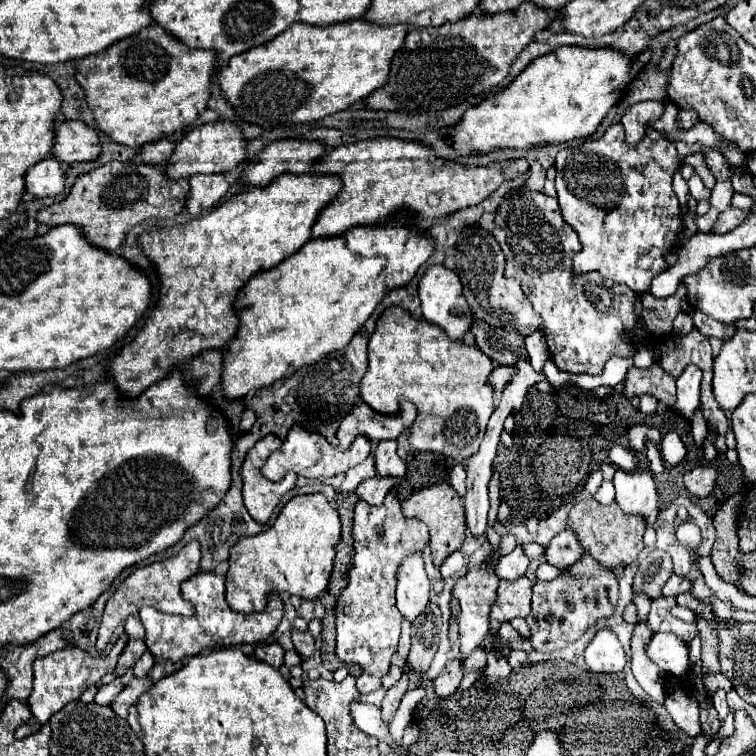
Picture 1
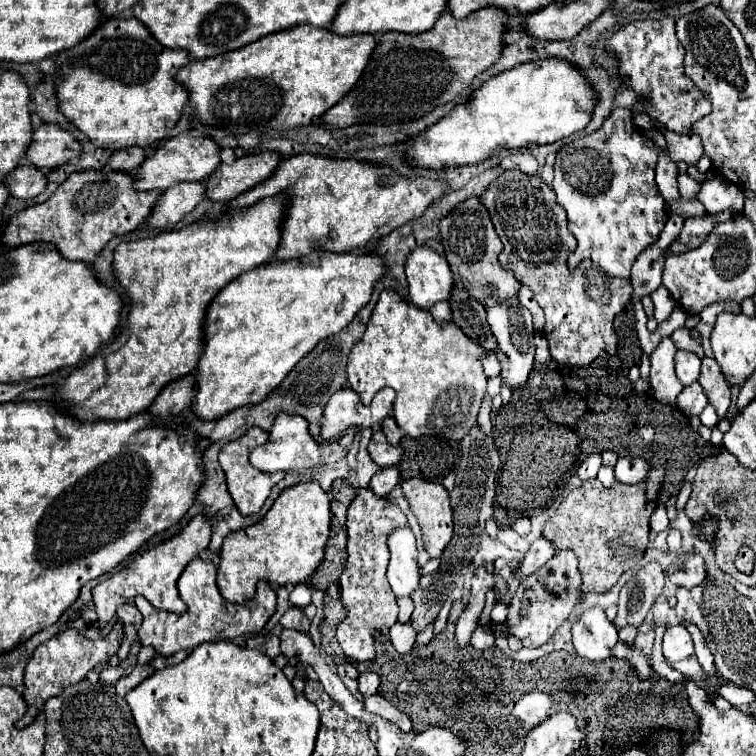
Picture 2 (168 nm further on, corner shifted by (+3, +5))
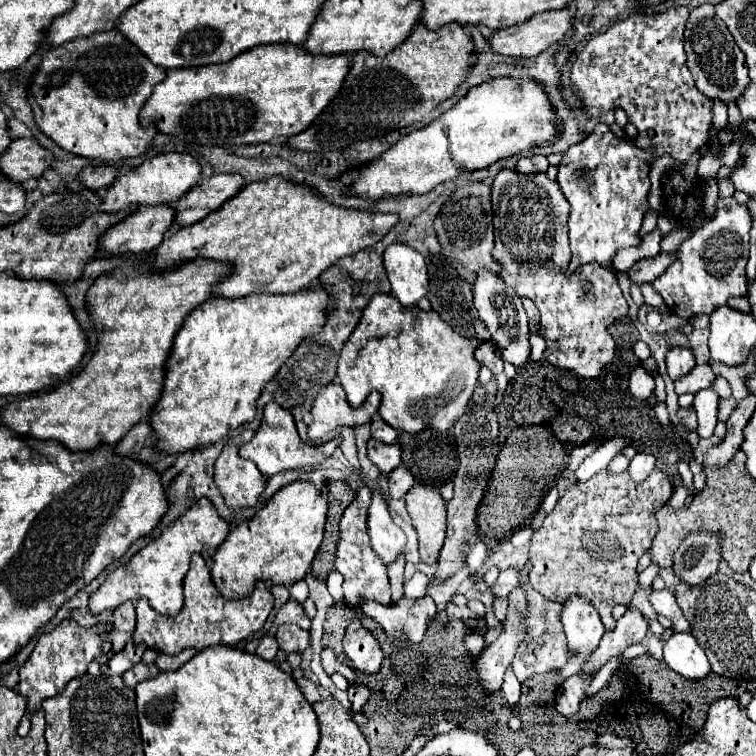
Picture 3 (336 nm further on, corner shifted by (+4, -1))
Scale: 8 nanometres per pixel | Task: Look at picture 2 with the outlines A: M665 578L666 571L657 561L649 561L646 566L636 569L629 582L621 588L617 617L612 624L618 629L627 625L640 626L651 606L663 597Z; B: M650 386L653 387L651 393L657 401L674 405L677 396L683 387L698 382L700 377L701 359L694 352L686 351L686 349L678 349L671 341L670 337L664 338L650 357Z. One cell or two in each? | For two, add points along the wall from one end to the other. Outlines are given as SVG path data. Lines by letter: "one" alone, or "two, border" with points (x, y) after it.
A: one
B: two, border (678, 349), (675, 352), (673, 369), (676, 378), (683, 386)

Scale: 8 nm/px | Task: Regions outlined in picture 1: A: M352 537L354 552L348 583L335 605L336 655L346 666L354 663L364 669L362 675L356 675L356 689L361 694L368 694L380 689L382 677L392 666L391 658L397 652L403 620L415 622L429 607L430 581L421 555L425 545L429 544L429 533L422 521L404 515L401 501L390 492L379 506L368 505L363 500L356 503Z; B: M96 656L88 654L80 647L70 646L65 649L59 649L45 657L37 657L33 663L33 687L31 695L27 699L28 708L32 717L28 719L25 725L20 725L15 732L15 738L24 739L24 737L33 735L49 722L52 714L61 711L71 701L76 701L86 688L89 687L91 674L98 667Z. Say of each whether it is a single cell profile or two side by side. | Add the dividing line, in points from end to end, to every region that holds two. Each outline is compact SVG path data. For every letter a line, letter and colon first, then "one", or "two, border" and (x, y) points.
A: two, border (420, 552), (409, 552), (396, 568), (394, 601), (395, 607), (403, 619)
B: one

